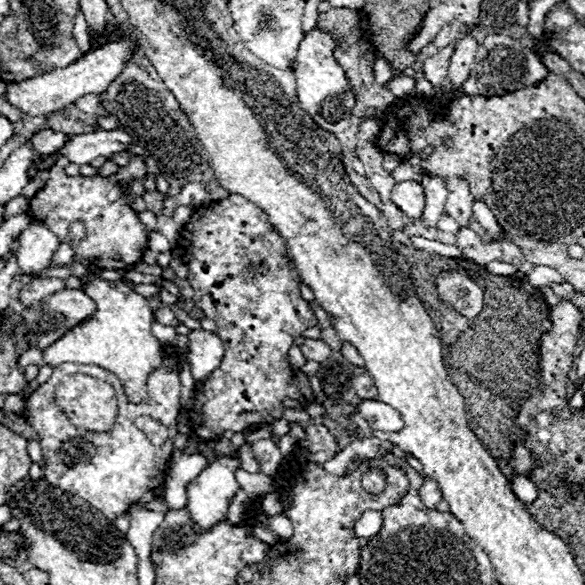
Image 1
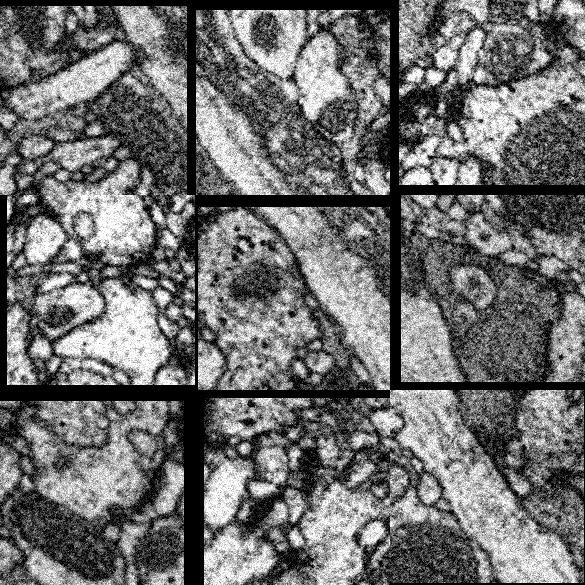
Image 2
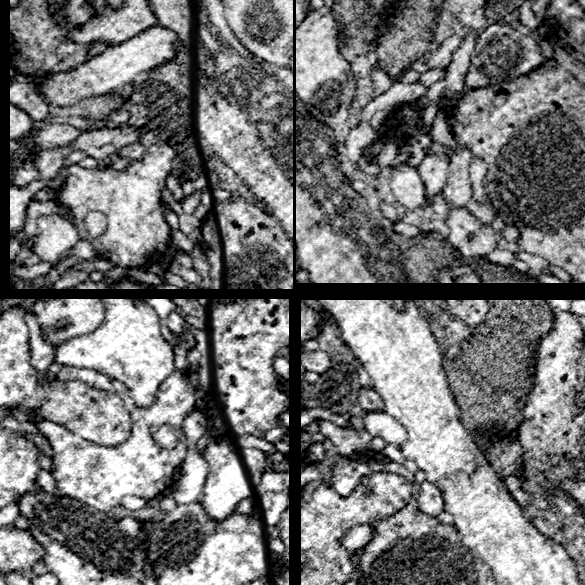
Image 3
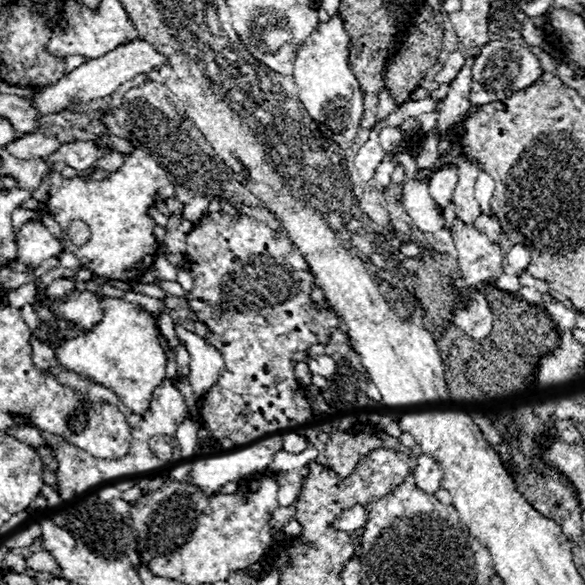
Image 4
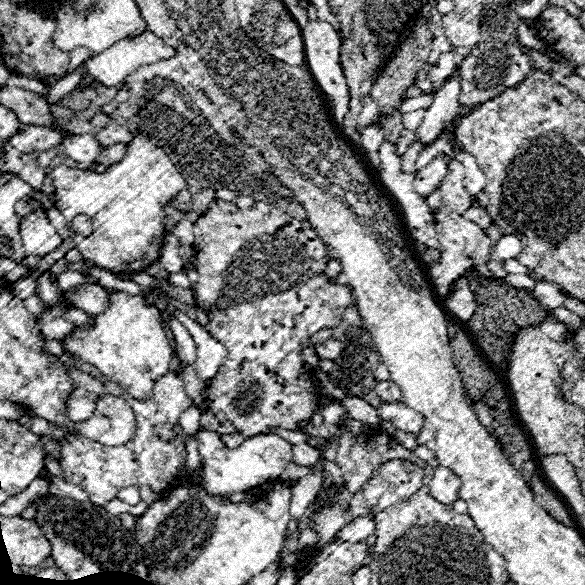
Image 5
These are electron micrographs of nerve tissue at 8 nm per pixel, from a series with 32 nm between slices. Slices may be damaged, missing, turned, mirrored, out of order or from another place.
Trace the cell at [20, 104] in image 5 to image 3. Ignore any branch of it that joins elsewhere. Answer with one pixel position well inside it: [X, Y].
[23, 95]

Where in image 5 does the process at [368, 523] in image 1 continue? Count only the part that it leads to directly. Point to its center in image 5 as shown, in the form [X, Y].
[361, 530]

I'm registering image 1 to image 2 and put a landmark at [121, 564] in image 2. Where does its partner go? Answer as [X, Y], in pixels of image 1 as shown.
[133, 553]

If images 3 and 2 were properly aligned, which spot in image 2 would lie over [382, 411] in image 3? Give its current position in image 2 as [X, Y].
[389, 410]

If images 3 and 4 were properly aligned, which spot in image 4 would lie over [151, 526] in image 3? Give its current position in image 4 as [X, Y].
[142, 506]

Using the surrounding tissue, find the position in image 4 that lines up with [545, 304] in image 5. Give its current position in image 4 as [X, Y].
[560, 323]

